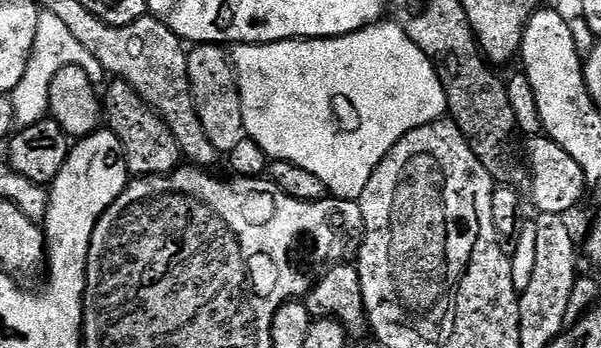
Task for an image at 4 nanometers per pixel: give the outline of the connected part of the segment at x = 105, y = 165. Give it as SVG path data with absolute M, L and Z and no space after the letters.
M99 128L81 139L71 149L48 190L50 204L46 207L44 233L49 261L67 262L78 280L85 279L84 259L94 231L96 215L100 207L105 208L113 204L125 192L127 185L126 153L122 151L122 145L116 135L109 128Z

